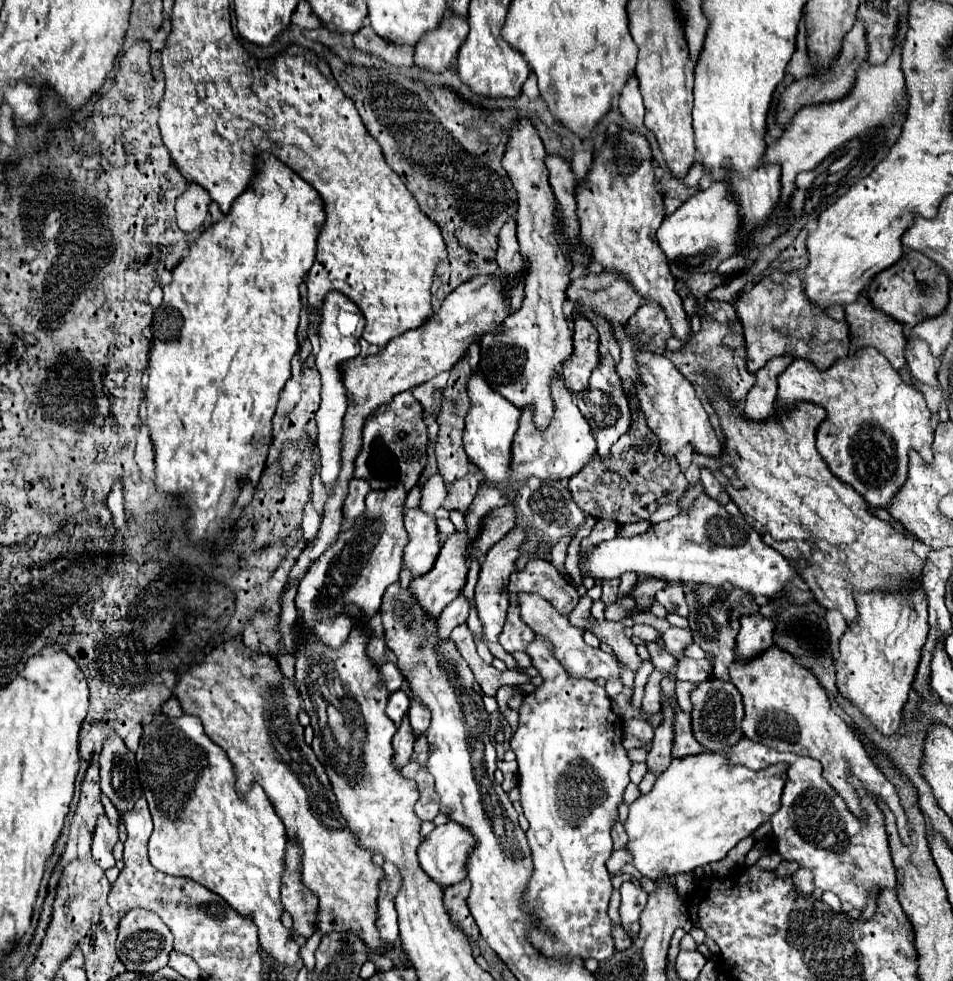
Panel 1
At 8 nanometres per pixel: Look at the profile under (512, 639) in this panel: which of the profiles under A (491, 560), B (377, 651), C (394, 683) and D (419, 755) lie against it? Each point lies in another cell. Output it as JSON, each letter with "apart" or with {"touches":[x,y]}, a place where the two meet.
{"A":{"touches":[504,620]},"B":"apart","C":"apart","D":"apart"}

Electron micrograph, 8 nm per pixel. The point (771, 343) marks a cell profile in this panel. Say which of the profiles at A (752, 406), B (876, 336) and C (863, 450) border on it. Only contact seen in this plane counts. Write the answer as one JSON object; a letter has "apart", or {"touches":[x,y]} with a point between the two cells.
{"A":{"touches":[772,358]},"B":{"touches":[848,335]},"C":{"touches":[817,365]}}

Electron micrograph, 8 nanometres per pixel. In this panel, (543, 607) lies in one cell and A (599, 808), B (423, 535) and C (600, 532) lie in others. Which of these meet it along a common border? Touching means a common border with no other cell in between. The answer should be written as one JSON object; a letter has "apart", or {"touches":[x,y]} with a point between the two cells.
{"A":{"touches":[559,660]},"B":"apart","C":"apart"}

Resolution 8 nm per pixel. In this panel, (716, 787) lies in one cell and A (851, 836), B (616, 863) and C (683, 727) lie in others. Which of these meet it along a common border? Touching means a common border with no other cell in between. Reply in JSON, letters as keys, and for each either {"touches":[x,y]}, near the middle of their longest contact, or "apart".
{"A":{"touches":[762,768]},"B":{"touches":[630,854]},"C":{"touches":[688,755]}}

